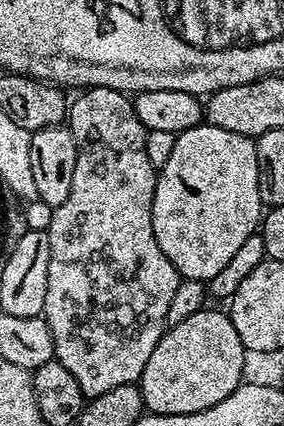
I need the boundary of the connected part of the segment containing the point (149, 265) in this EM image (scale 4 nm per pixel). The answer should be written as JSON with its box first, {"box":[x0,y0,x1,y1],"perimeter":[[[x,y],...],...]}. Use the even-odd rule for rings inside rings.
{"box":[41,86,180,399],"perimeter":[[[91,86],[83,89],[79,94],[82,95],[75,102],[73,99],[68,106],[68,129],[74,133],[78,149],[76,173],[72,176],[72,192],[68,192],[68,200],[64,200],[64,204],[53,207],[54,215],[48,231],[50,235],[48,292],[44,295],[44,308],[41,317],[46,319],[48,328],[52,332],[56,361],[64,364],[64,368],[68,368],[68,372],[72,372],[72,377],[76,379],[76,384],[80,384],[83,395],[87,399],[92,399],[112,388],[120,388],[120,384],[137,383],[141,379],[144,364],[148,364],[148,356],[152,356],[152,348],[156,348],[156,344],[160,344],[162,335],[168,329],[166,324],[168,307],[172,305],[172,295],[176,293],[180,275],[172,264],[172,260],[168,260],[168,256],[164,256],[164,252],[160,252],[160,244],[156,244],[156,236],[152,228],[152,200],[154,199],[156,171],[148,160],[148,152],[146,151],[148,131],[136,116],[133,101],[123,91],[103,86]]]}

